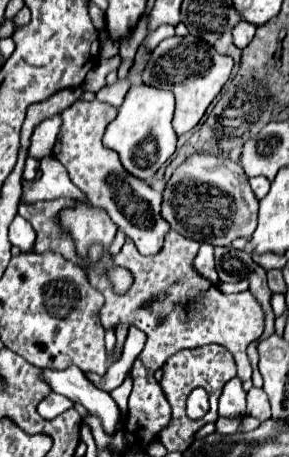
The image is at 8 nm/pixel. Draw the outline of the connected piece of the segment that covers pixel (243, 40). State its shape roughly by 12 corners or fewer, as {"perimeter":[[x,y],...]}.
{"perimeter":[[239,21],[233,29],[233,45],[247,47],[255,35],[251,23]]}

